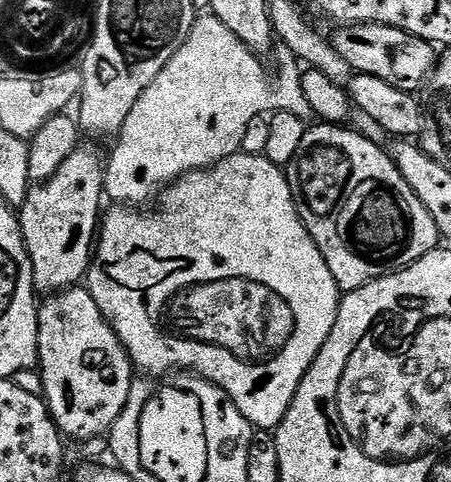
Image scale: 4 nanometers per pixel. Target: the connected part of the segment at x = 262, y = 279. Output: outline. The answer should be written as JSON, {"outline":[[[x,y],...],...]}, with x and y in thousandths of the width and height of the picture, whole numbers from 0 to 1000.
{"outline":[[[530,315],[488,332],[477,344],[459,344],[455,353],[419,353],[415,361],[401,361],[361,392],[357,419],[359,429],[350,444],[315,444],[324,440],[306,432],[244,432],[253,436],[233,438],[222,461],[222,483],[213,494],[213,525],[195,562],[195,600],[204,622],[213,622],[222,647],[239,664],[257,697],[266,697],[275,722],[288,732],[290,751],[308,770],[326,768],[333,776],[368,780],[410,763],[486,801],[501,824],[514,830],[514,838],[532,846],[557,884],[574,894],[614,894],[647,838],[647,822],[656,822],[656,805],[665,805],[665,788],[674,788],[692,747],[701,747],[718,705],[727,705],[736,672],[745,672],[754,624],[745,581],[736,581],[736,564],[727,564],[727,548],[718,548],[710,515],[701,515],[661,444],[643,376],[636,373],[627,346],[599,336],[596,328],[579,320]]]}

